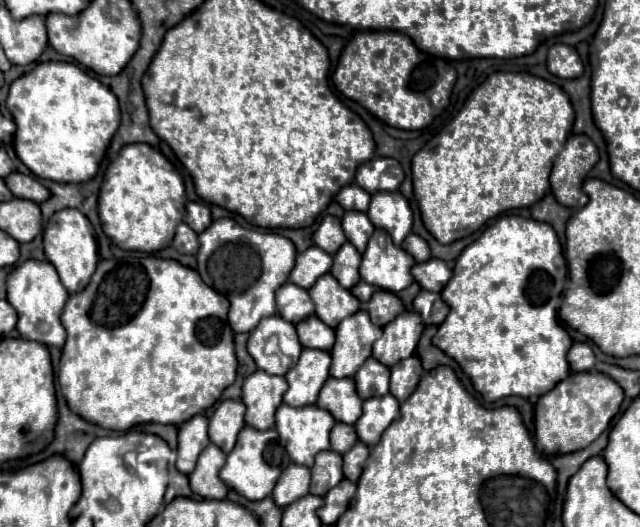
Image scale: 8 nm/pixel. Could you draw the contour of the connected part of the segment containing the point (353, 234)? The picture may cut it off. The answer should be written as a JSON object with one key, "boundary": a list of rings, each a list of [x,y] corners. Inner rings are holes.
{"boundary":[[[347,211],[343,217],[343,231],[349,243],[355,245],[359,253],[365,251],[365,243],[369,241],[369,235],[373,233],[373,223],[369,223],[369,217],[361,211]]]}

